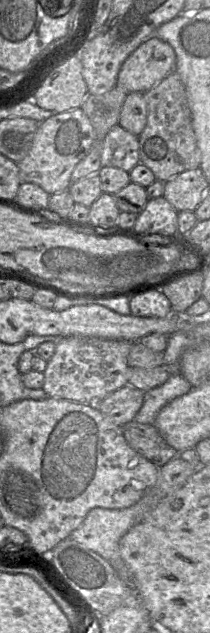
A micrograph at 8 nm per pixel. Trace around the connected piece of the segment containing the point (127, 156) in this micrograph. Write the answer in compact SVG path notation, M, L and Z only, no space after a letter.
M114 125L102 141L101 166L130 172L139 163L138 136Z

